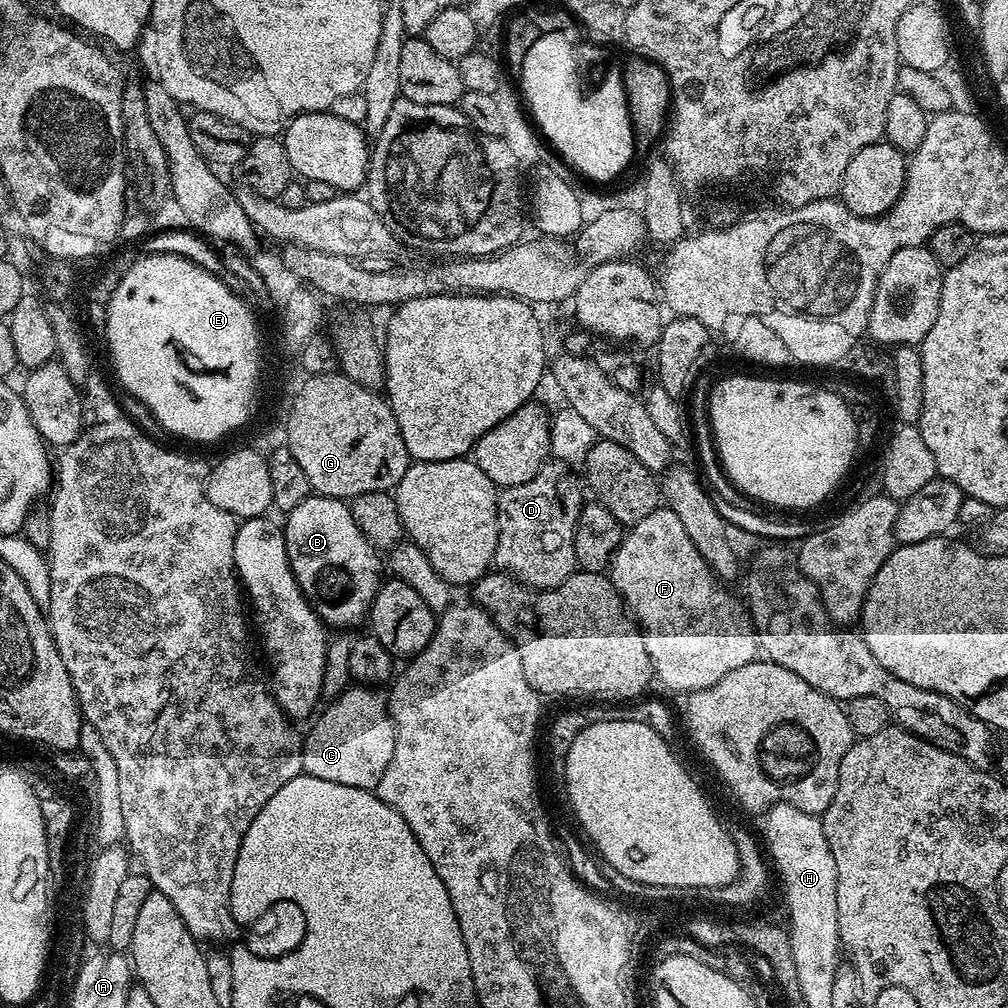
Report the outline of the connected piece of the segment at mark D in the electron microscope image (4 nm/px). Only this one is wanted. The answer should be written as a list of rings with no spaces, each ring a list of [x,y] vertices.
[[[546,462],[530,478],[530,482],[522,482],[513,488],[505,488],[499,493],[496,501],[498,514],[498,546],[496,547],[495,567],[506,570],[508,575],[515,576],[521,584],[529,588],[556,588],[566,578],[577,571],[574,538],[576,523],[580,510],[586,503],[586,497],[580,493],[580,484],[572,477],[573,469],[561,462]]]

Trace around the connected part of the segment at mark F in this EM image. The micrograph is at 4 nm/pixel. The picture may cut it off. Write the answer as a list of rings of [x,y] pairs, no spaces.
[[[666,506],[654,509],[642,518],[642,522],[625,531],[624,539],[612,558],[610,579],[644,633],[655,679],[661,680],[666,687],[691,694],[706,686],[714,686],[714,682],[726,678],[730,670],[738,670],[738,666],[746,666],[757,659],[758,637],[745,605],[728,596],[726,589],[716,588],[717,577],[708,569],[702,554],[698,554],[698,546],[690,542],[690,534],[686,534],[682,522],[678,522],[678,514]]]

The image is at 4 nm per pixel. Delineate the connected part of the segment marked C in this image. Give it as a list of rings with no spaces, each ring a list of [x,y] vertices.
[[[349,686],[338,699],[331,701],[327,707],[324,713],[321,711],[315,717],[316,725],[304,736],[303,775],[326,778],[326,782],[338,782],[342,786],[374,790],[382,774],[386,774],[386,766],[390,766],[390,758],[394,758],[396,728],[388,712],[385,693],[372,686]]]

